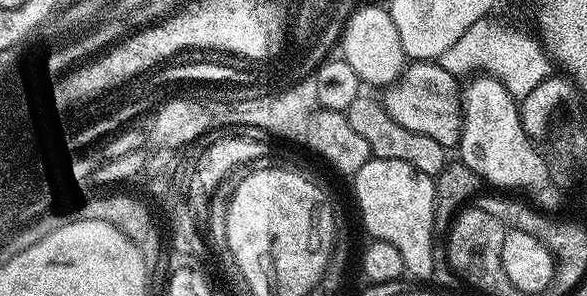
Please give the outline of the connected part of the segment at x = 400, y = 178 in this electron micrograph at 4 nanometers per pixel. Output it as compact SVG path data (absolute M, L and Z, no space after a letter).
M371 158L354 173L352 183L354 183L354 196L358 199L358 212L362 215L363 226L371 232L369 235L375 240L389 242L391 246L396 246L396 250L400 250L400 258L404 258L404 273L407 277L428 279L434 272L434 256L436 256L436 249L432 246L435 203L435 181L432 177L416 170L408 162Z

